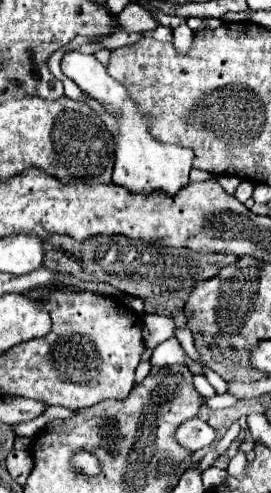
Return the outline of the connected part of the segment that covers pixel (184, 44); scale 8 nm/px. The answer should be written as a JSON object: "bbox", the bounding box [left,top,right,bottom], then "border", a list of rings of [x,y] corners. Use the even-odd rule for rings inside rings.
{"bbox":[174,23,194,53],"border":[[[184,23],[184,25],[180,25],[180,27],[176,27],[174,29],[174,49],[178,51],[178,53],[186,53],[188,49],[190,49],[190,43],[192,43],[192,37],[194,37],[194,33],[192,33],[192,29]]]}

